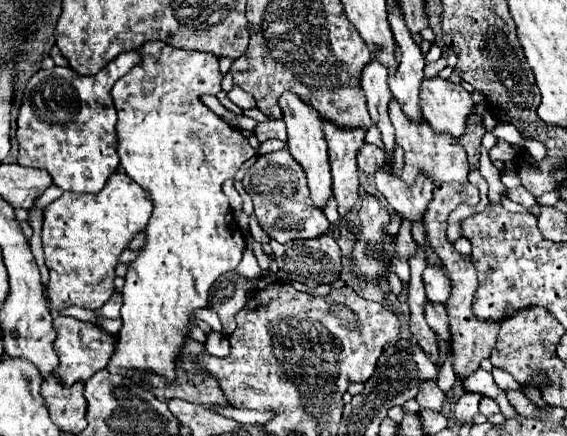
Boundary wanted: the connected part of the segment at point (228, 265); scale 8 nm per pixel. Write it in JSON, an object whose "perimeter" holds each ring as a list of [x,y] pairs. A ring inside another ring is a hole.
{"perimeter":[[[149,40],[139,48],[139,54],[141,62],[115,82],[111,96],[117,108],[117,154],[121,158],[121,168],[151,194],[153,214],[143,228],[145,244],[137,258],[129,262],[125,288],[121,290],[123,328],[107,370],[117,374],[125,374],[133,368],[153,370],[175,380],[175,360],[179,358],[179,348],[187,336],[191,312],[207,306],[211,284],[223,272],[235,270],[245,250],[243,232],[231,214],[221,184],[227,178],[233,178],[239,166],[257,152],[249,146],[249,140],[241,130],[227,124],[201,102],[203,94],[217,94],[221,90],[223,74],[219,70],[219,56],[169,48],[169,44],[163,44],[161,40]]]}

